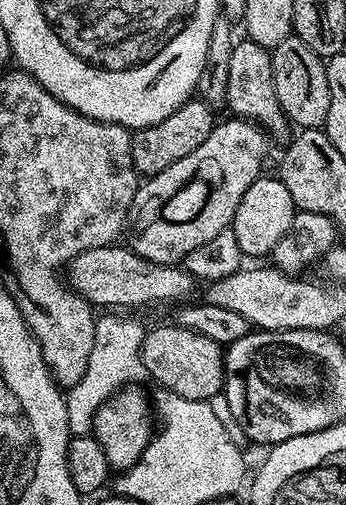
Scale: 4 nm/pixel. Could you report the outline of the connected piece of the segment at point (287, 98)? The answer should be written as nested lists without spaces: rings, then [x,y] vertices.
[[[289,37],[277,47],[271,48],[272,76],[274,77],[274,93],[278,97],[278,105],[284,110],[284,117],[289,124],[300,129],[323,128],[326,117],[330,113],[330,81],[325,60],[306,41]]]

